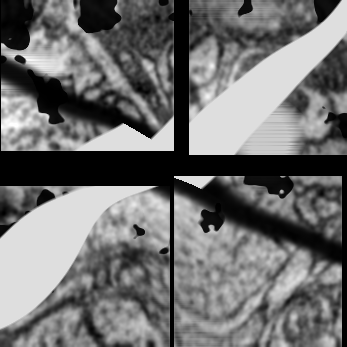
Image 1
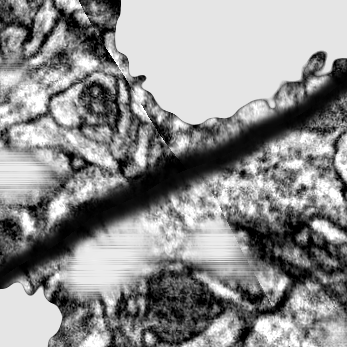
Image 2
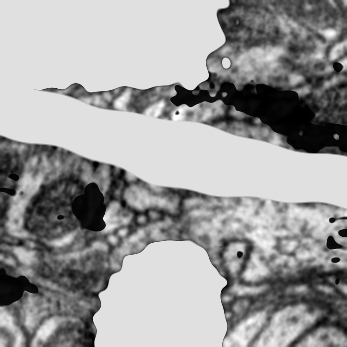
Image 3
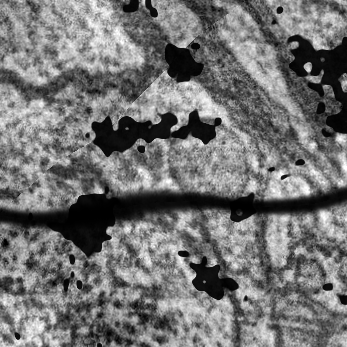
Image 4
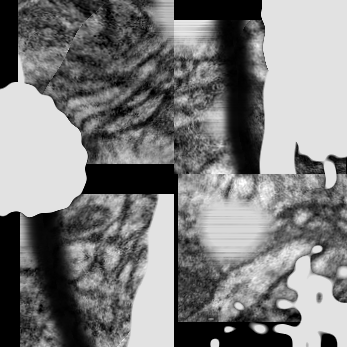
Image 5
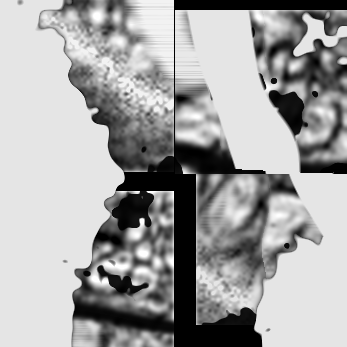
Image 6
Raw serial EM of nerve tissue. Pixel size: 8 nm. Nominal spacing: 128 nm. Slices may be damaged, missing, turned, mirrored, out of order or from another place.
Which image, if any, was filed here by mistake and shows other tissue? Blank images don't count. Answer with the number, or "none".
4

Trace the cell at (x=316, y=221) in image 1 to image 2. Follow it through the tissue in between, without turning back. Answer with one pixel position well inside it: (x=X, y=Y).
(x=58, y=164)

